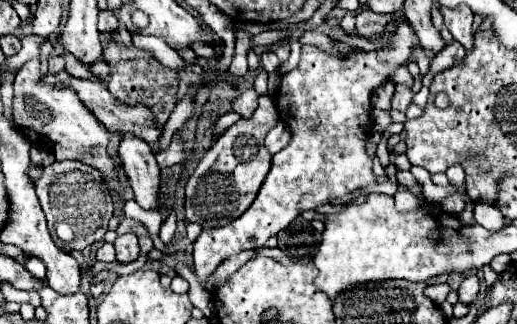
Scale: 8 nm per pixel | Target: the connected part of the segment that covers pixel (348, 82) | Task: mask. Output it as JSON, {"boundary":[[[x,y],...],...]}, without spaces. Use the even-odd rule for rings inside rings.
{"boundary":[[[399,21],[395,33],[377,51],[363,51],[357,47],[351,47],[347,55],[327,55],[321,51],[317,45],[301,45],[301,61],[299,65],[285,73],[281,77],[281,87],[277,95],[277,111],[283,123],[289,125],[291,129],[291,141],[285,149],[273,155],[273,165],[269,175],[265,177],[253,205],[237,217],[237,221],[231,221],[225,227],[217,229],[203,229],[199,239],[195,241],[193,247],[193,263],[197,267],[197,281],[205,283],[217,265],[225,261],[231,255],[237,255],[245,249],[255,249],[263,247],[265,241],[273,235],[277,235],[281,229],[285,229],[301,211],[307,209],[317,209],[323,203],[329,203],[333,199],[345,197],[361,187],[377,183],[377,177],[371,167],[371,157],[367,155],[367,133],[369,133],[369,111],[371,111],[371,91],[377,89],[379,85],[391,81],[393,73],[409,61],[417,45],[417,35],[415,29],[407,21]]]}

